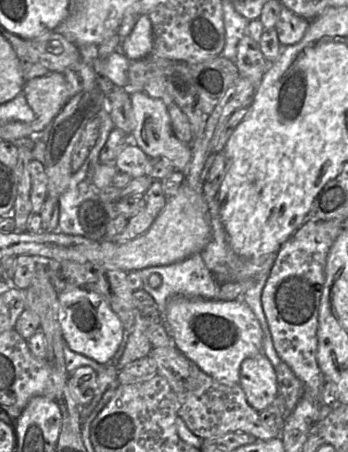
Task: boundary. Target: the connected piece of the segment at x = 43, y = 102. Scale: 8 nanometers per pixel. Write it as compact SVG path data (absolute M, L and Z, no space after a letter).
M57 71L27 81L22 92L35 113L34 121L25 122L30 123L33 132L41 132L50 126L69 100L67 80Z

